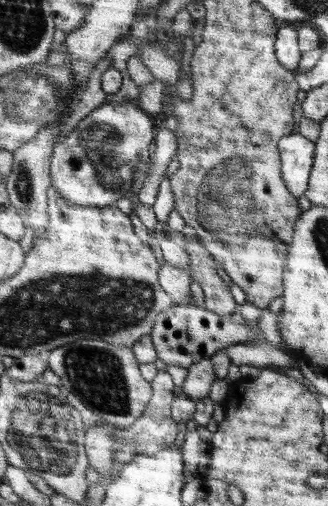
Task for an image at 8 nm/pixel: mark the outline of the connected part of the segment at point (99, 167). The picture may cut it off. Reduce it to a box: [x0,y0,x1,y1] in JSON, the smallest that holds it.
[51,101,157,207]

